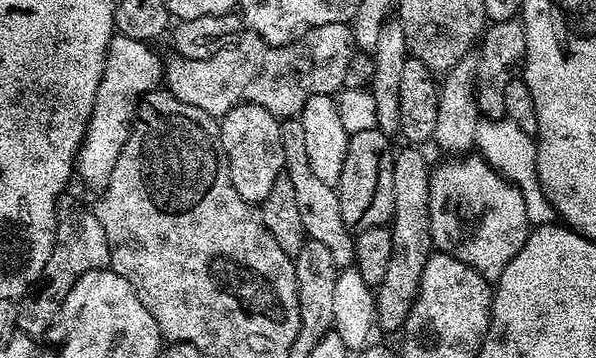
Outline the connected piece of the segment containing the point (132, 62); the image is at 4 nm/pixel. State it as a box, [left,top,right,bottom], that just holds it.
[75,33,158,187]

